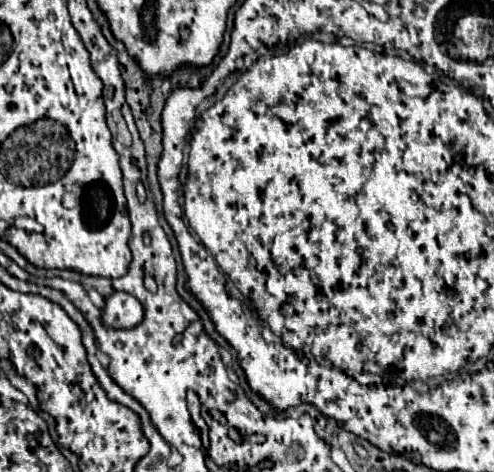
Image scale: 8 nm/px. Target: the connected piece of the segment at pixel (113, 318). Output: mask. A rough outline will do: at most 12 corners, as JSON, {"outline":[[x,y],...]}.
{"outline":[[128,292],[106,298],[102,320],[110,328],[134,328],[144,318]]}

